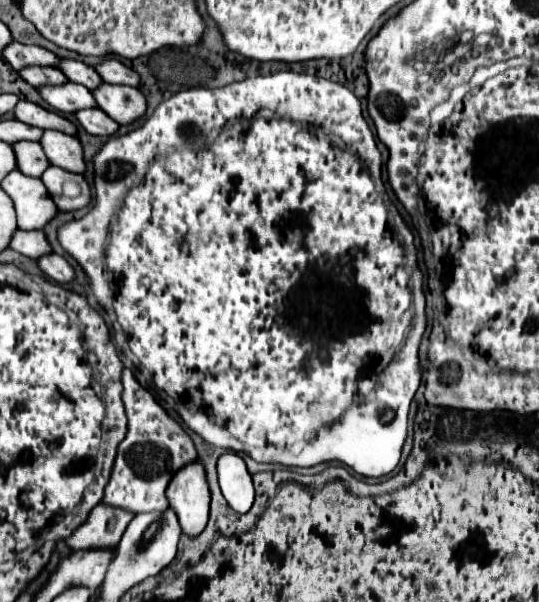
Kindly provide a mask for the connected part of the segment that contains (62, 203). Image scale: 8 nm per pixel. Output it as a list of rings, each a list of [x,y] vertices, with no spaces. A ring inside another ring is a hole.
[[[49,166],[43,176],[41,176],[49,196],[53,198],[55,206],[59,210],[77,210],[77,208],[83,208],[89,204],[89,198],[91,198],[91,192],[89,192],[89,184],[85,182],[85,178],[81,174],[71,174],[63,168],[57,168],[57,166]],[[67,182],[73,182],[79,186],[79,194],[77,196],[67,196],[65,192],[65,184]]]

